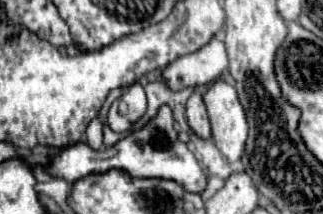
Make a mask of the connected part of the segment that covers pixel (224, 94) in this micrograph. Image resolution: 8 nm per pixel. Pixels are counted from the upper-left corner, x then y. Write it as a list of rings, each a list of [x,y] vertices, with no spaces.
[[[217,80],[205,90],[203,102],[209,112],[213,142],[231,162],[239,160],[247,138],[247,118],[235,88]]]

